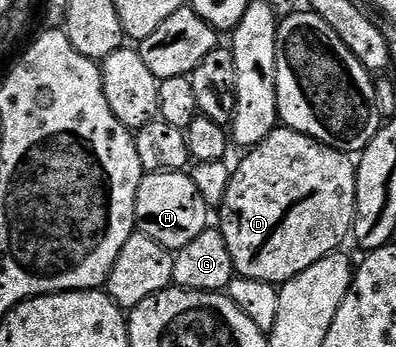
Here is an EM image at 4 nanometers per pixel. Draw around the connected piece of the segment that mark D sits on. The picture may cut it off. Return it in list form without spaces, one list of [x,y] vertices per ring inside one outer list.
[[[277,127],[262,143],[243,154],[240,166],[232,169],[224,204],[219,206],[218,228],[230,247],[236,276],[262,279],[277,287],[294,279],[306,268],[337,252],[356,221],[356,167],[349,154],[326,147],[293,129]]]

